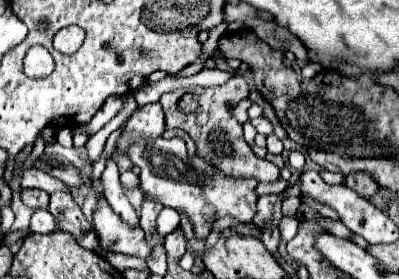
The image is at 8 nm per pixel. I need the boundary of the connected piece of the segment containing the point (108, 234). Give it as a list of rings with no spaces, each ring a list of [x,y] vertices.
[[[101,200],[93,212],[93,226],[103,246],[111,252],[131,254],[143,260],[151,258],[153,248],[147,244],[145,232],[141,228],[129,230],[129,226],[125,226],[125,222],[121,222],[117,214],[113,214],[111,206],[105,200]]]

